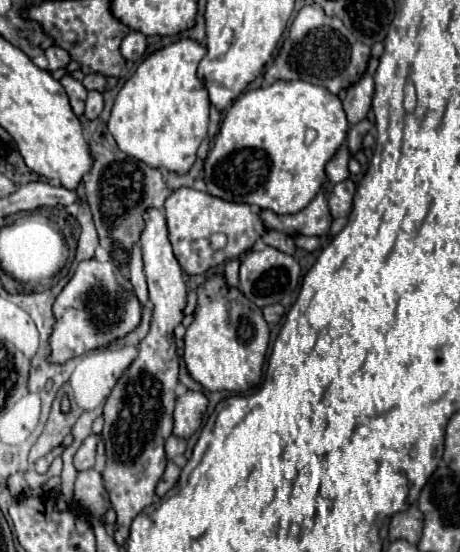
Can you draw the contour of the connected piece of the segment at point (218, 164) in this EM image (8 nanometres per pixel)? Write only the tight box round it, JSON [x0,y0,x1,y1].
[206,81,348,213]

